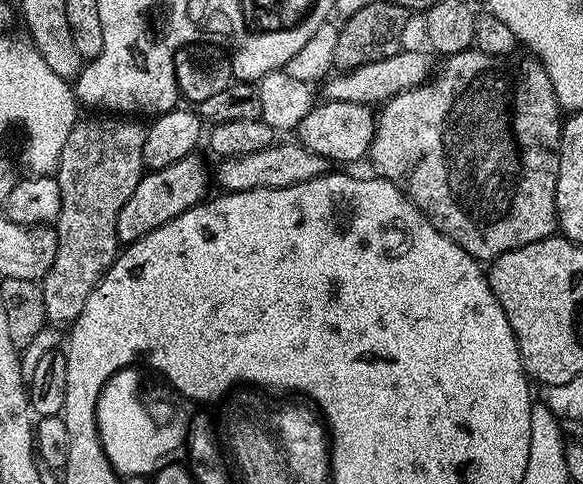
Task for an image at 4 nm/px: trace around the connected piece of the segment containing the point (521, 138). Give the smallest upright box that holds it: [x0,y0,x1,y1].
[367,50,563,262]

